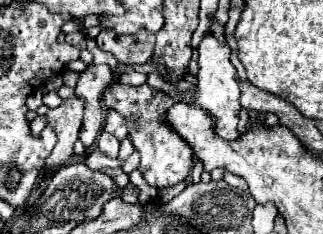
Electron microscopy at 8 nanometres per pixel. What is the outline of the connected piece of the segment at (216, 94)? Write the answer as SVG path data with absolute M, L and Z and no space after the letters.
M208 33L200 47L198 47L198 65L200 65L200 71L198 71L198 99L196 103L200 107L204 107L204 111L214 119L214 131L218 133L218 137L222 137L224 141L236 141L238 139L238 113L240 113L240 89L238 89L238 83L236 83L236 69L234 65L230 63L230 47L228 43L220 43L212 33Z

